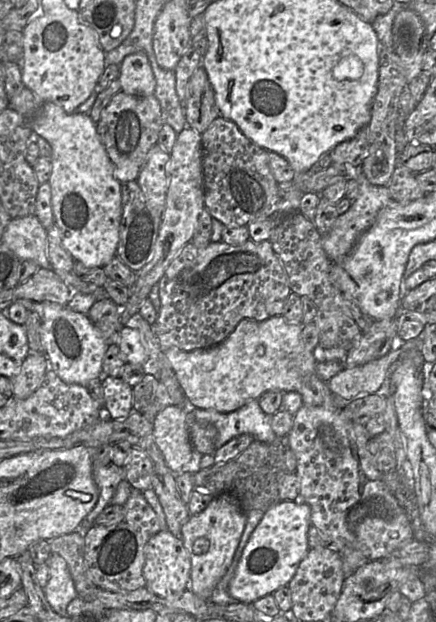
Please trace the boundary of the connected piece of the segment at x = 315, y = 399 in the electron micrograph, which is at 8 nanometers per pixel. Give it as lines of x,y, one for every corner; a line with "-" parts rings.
283,315
264,321
243,319
222,343
194,351
169,348
164,351
186,401
198,409
230,413
269,391
298,392
304,405
345,407
349,402
329,390
316,374
317,361
306,350
302,325
289,323

